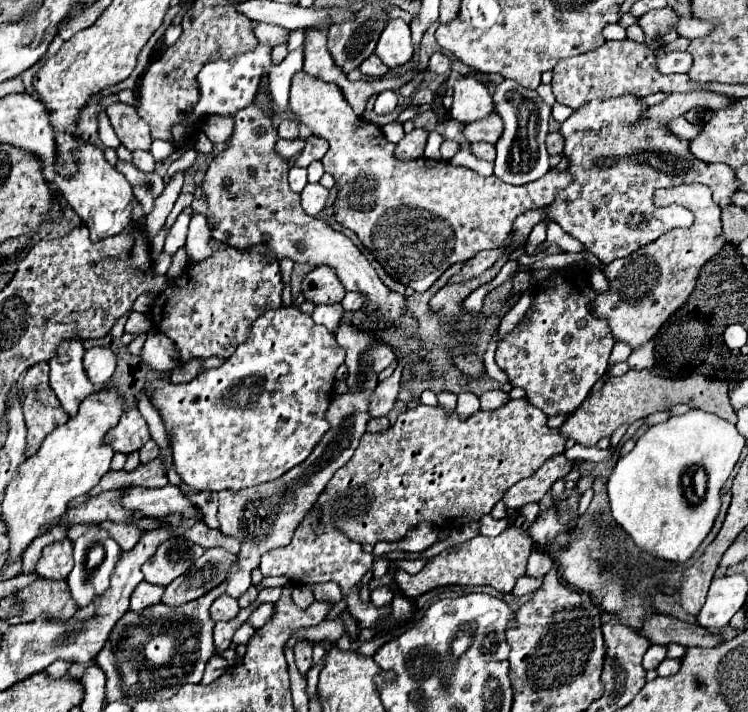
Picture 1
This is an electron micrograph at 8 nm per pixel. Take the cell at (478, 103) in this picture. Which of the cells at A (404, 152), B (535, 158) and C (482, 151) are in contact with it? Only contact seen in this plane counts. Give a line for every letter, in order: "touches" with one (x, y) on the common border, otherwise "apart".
A: apart
B: touches (493, 102)
C: apart

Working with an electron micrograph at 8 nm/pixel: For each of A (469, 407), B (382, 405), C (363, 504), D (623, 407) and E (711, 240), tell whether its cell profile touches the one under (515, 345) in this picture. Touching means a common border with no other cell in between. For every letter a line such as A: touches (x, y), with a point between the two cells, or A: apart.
A: apart
B: apart
C: touches (535, 407)
D: touches (581, 403)
E: touches (600, 318)

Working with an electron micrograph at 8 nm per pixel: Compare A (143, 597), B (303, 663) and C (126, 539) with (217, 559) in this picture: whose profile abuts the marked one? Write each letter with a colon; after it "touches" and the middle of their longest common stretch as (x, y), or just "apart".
A: touches (162, 594)
B: apart
C: apart

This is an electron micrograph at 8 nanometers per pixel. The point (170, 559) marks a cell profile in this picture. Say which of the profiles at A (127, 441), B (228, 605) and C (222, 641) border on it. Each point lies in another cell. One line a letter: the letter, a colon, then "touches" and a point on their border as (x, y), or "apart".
A: apart
B: apart
C: apart

